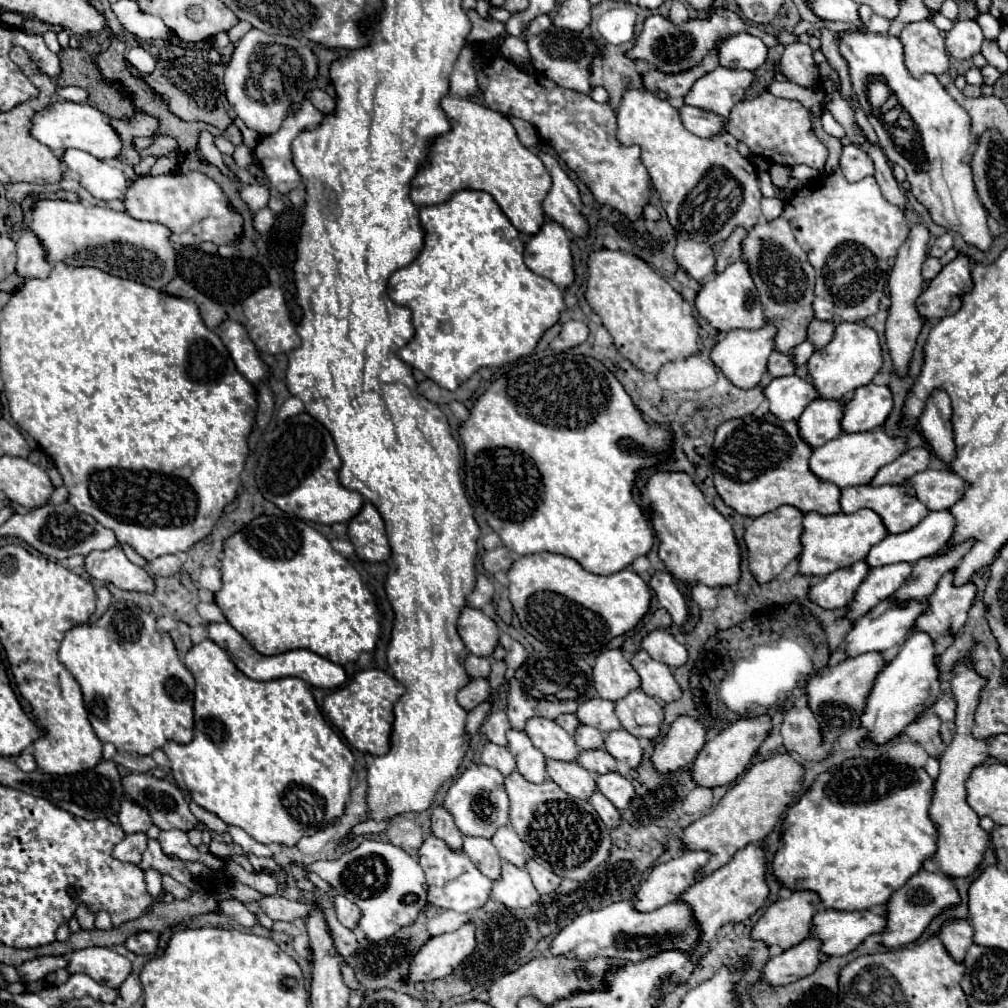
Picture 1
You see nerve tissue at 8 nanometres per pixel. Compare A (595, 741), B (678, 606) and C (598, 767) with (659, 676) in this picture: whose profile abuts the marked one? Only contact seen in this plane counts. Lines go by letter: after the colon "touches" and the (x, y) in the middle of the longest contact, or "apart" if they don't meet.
A: apart
B: apart
C: apart

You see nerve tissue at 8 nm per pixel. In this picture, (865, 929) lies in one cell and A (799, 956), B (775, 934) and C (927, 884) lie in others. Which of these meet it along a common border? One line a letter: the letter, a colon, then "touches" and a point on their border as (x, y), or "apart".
A: touches (821, 944)
B: touches (812, 921)
C: touches (886, 923)

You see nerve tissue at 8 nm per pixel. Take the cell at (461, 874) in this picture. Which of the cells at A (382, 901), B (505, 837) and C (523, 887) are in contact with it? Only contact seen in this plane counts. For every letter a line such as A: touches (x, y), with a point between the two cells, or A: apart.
A: touches (426, 879)
B: apart
C: touches (491, 888)

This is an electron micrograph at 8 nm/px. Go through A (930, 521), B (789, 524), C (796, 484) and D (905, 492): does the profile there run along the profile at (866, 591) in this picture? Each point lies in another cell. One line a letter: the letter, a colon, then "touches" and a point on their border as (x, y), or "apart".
A: touches (892, 563)
B: apart
C: apart
D: apart

